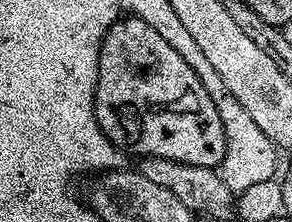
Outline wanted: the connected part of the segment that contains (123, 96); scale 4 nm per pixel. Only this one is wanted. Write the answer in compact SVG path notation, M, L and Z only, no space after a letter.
M119 17L102 38L94 115L102 134L131 155L215 168L224 160L224 128L212 96L208 96L196 72L188 68L184 56L152 24L144 24L139 18Z

